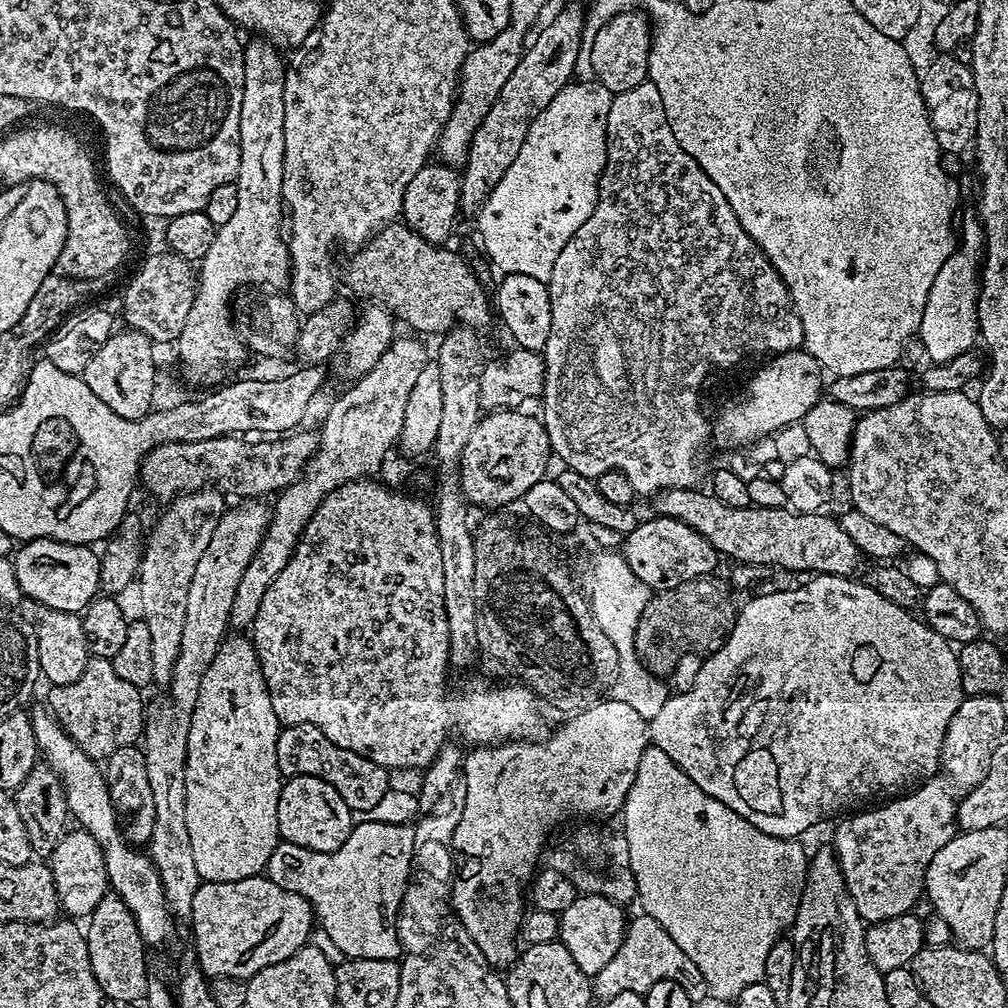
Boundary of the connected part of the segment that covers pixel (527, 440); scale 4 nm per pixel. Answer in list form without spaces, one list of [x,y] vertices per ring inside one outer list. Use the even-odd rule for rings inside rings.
[[[492,410],[481,415],[460,459],[461,486],[473,505],[493,500],[496,504],[519,501],[534,482],[549,475],[548,459],[554,453],[543,419],[527,416],[524,410]]]

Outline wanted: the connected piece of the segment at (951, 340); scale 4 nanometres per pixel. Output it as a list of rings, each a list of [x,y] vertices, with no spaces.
[[[969,212],[963,218],[958,240],[959,244],[953,249],[950,258],[942,264],[934,276],[918,329],[918,340],[920,336],[924,350],[930,358],[929,361],[935,364],[947,364],[958,354],[971,351],[979,337],[977,298],[980,259],[984,250],[984,228],[973,213]]]

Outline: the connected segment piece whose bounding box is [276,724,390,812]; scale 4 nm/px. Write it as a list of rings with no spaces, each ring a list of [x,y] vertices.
[[[284,724],[278,734],[276,749],[281,777],[317,776],[322,778],[330,782],[330,786],[334,786],[338,794],[342,794],[346,806],[353,812],[373,808],[390,789],[389,769],[378,766],[378,762],[354,750],[330,742],[330,738],[326,738],[326,734],[322,734],[322,730],[316,724]]]

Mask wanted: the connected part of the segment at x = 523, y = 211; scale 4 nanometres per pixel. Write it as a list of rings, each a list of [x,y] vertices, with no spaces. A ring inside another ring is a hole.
[[[597,79],[576,80],[558,90],[546,110],[542,110],[528,127],[526,142],[522,142],[518,158],[510,162],[510,170],[502,174],[478,213],[484,248],[489,258],[501,268],[501,273],[530,274],[530,278],[547,282],[554,270],[554,262],[558,262],[558,254],[562,254],[562,246],[566,246],[574,230],[594,214],[600,193],[600,175],[606,166],[606,122],[613,95]]]

